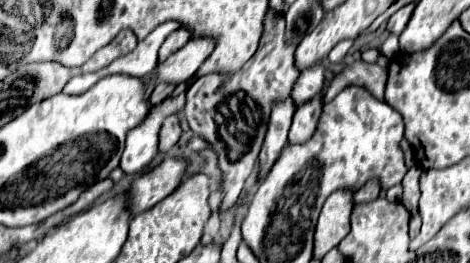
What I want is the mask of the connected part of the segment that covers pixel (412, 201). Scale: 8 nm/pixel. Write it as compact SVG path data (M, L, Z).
M413 166L409 168L409 172L403 178L403 198L401 204L411 212L417 214L417 200L419 200L419 176L421 176L421 168Z

